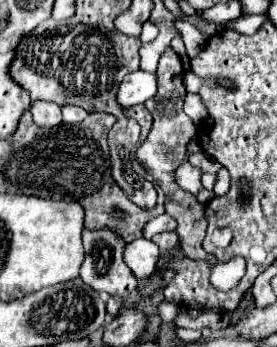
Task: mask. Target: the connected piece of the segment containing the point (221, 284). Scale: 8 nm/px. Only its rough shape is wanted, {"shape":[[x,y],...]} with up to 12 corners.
{"shape":[[241,256],[210,267],[210,282],[229,291],[245,274]]}

